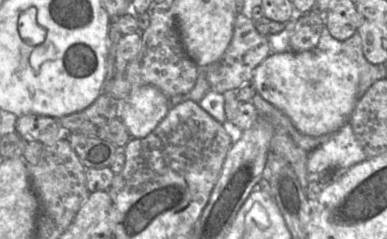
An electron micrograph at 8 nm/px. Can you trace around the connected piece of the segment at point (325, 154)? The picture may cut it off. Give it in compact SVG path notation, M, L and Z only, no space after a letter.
M346 123L309 156L308 181L319 182L318 173L327 167L337 168L332 175L332 181L336 181L349 168L365 159L365 153L357 141L350 123Z

